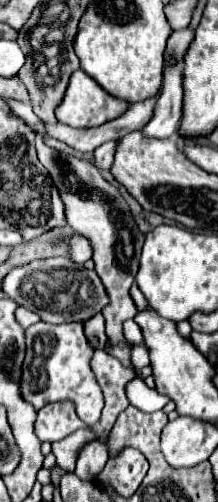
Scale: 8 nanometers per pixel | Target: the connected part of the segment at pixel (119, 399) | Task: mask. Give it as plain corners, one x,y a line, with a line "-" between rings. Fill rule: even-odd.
97,350
93,354
91,370
105,396
105,408
103,408
101,420
93,424
91,430
99,438
105,438
113,428
113,422
117,420
117,416
129,406
129,400
125,396
125,386
129,380
137,378
137,372
133,368
125,368
117,358
109,356
103,350

